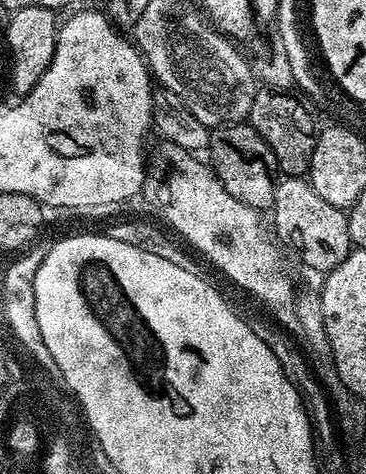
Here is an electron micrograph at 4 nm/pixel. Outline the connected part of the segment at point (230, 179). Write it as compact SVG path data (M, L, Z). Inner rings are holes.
M249 122L213 129L210 133L209 152L208 160L214 174L224 186L224 190L232 194L232 198L244 202L249 208L273 209L279 182L278 163L268 142L264 142L264 138L256 134Z

